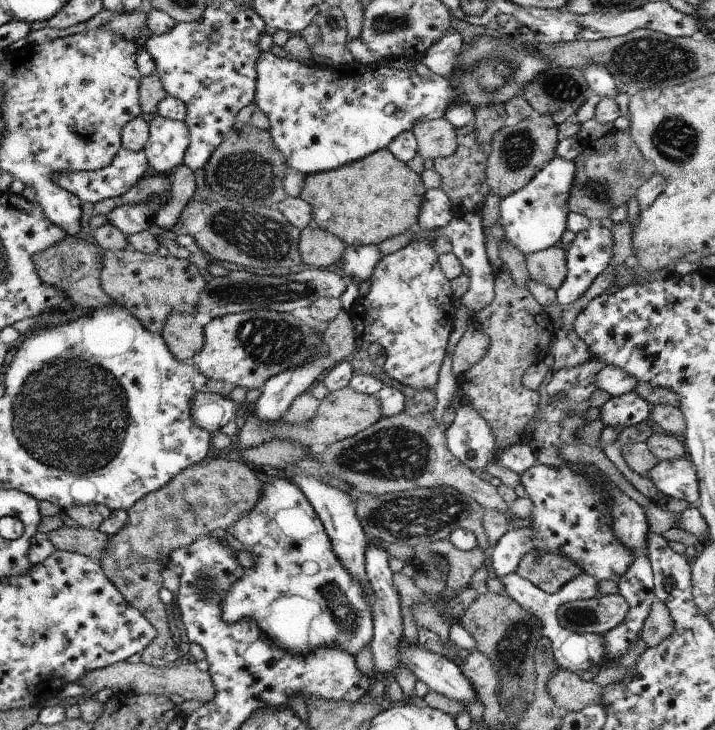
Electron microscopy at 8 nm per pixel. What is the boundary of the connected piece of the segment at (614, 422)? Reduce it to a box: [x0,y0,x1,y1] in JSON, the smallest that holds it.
[599,391,649,427]

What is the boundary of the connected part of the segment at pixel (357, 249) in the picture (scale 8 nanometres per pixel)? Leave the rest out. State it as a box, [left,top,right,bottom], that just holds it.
[339,243,381,286]

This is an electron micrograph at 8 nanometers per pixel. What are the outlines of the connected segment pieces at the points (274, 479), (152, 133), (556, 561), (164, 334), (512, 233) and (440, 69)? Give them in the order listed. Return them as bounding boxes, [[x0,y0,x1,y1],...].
[[219,470,372,657],[142,115,189,176],[514,550,583,594],[159,314,203,361],[496,156,575,257],[420,31,462,78]]

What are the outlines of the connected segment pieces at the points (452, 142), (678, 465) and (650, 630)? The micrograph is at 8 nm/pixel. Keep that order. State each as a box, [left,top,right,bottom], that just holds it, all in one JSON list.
[[411,117,456,159],[646,457,698,504],[638,599,673,647]]

